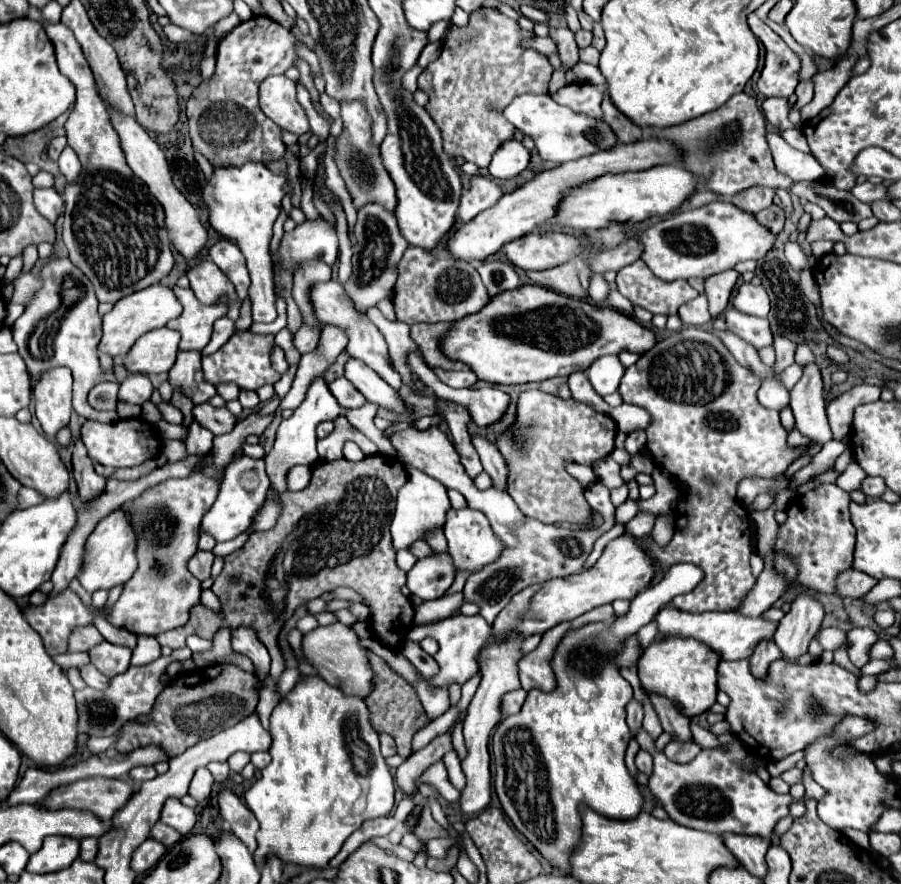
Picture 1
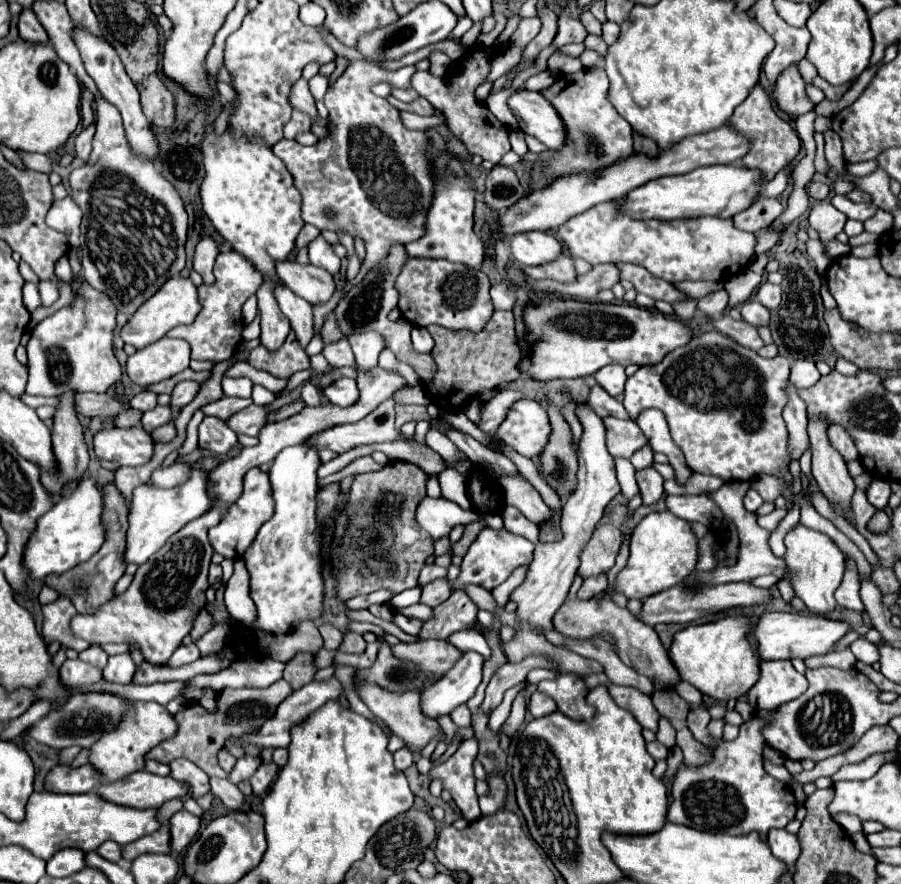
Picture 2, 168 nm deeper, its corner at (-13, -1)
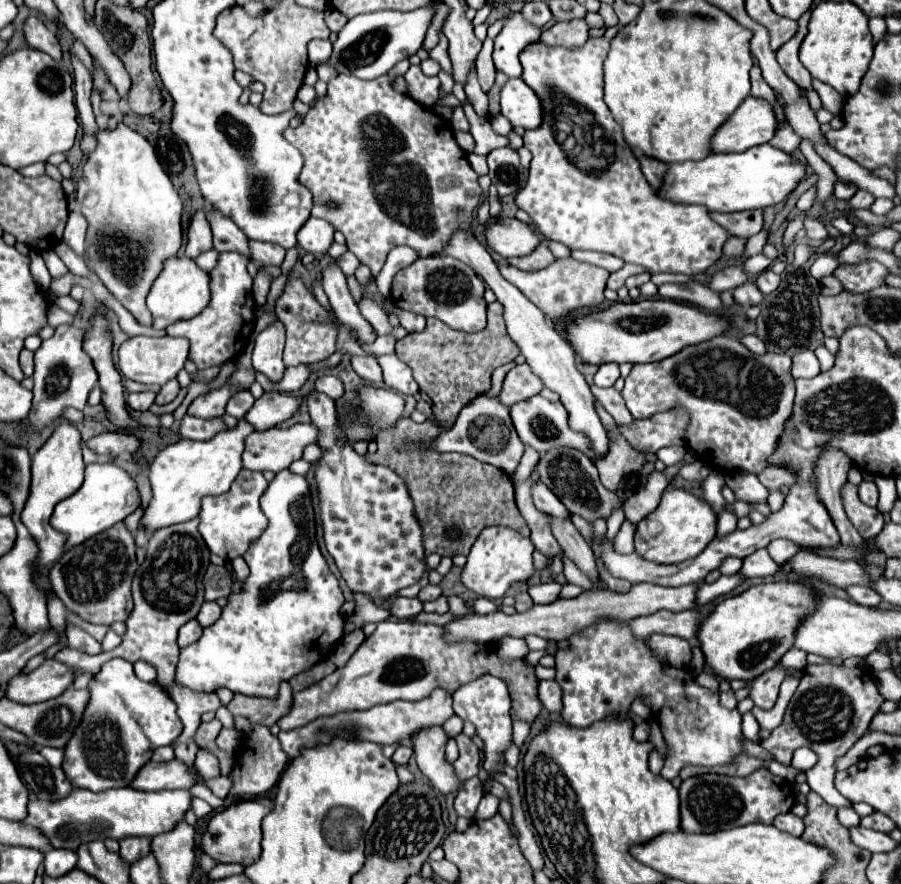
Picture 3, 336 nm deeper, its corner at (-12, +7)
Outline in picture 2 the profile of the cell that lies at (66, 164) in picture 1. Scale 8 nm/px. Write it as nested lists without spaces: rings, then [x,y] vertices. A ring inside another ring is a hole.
[[[89,124],[87,128],[81,130],[81,134],[77,136],[75,140],[75,150],[77,150],[77,158],[83,158],[87,160],[93,146],[91,146],[91,140],[93,140],[93,134],[95,134],[95,124]]]

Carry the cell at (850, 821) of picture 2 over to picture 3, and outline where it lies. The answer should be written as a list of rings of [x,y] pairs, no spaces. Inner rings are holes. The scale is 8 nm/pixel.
[[[832,662],[808,664],[800,686],[790,700],[790,706],[786,708],[782,724],[774,728],[766,740],[762,740],[762,746],[774,756],[774,760],[782,764],[790,764],[796,748],[812,748],[818,754],[818,762],[806,772],[808,786],[834,808],[852,806],[852,802],[838,794],[838,790],[834,788],[834,762],[838,756],[844,756],[860,736],[864,736],[870,720],[880,710],[882,702],[884,698],[878,692],[870,668],[846,668]]]

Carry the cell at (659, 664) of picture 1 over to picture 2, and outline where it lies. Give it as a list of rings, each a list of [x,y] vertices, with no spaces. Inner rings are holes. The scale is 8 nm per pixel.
[[[725,616],[717,622],[699,626],[687,626],[675,634],[669,650],[673,666],[679,670],[681,680],[693,684],[701,694],[715,700],[731,700],[747,694],[747,690],[759,680],[759,664],[763,662],[757,644],[749,638],[755,618],[751,616]]]

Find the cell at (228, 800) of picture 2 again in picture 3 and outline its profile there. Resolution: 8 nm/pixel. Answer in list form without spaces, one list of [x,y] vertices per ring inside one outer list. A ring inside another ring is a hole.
[[[198,752],[196,756],[196,762],[194,762],[196,770],[202,774],[202,778],[208,782],[208,780],[214,780],[220,776],[220,766],[218,766],[218,758],[212,756],[210,752]]]

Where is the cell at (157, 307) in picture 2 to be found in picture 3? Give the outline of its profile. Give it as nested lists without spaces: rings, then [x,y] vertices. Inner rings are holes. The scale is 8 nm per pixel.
[[[176,256],[176,258],[166,260],[164,270],[152,284],[152,290],[146,298],[148,310],[152,312],[152,328],[154,330],[164,330],[168,324],[194,318],[198,312],[202,312],[202,308],[206,308],[208,302],[210,302],[208,274],[204,270],[200,270],[194,264],[194,260],[188,260],[186,256],[180,256],[180,258]]]

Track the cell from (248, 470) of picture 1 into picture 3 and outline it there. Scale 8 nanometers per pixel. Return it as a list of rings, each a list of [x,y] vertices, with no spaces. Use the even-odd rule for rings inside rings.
[[[242,468],[238,478],[232,482],[232,488],[226,494],[220,496],[206,496],[202,500],[202,510],[200,510],[200,534],[206,540],[208,548],[212,554],[218,554],[224,560],[234,560],[242,556],[250,540],[256,540],[256,536],[262,534],[262,528],[266,528],[266,516],[260,510],[260,496],[266,490],[268,482],[260,472],[252,472],[248,468]]]

